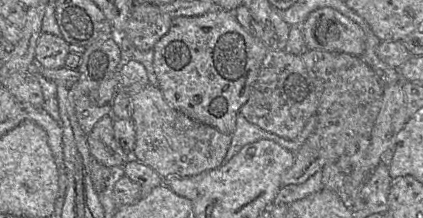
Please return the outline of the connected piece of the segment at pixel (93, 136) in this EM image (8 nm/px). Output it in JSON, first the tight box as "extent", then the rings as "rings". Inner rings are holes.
{"extent":[87,116,131,168],"rings":[[[106,116],[93,127],[87,138],[90,154],[100,164],[110,168],[122,168],[131,158],[114,138],[114,119]]]}

